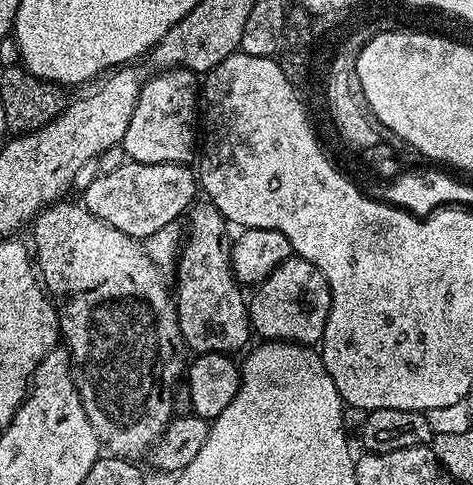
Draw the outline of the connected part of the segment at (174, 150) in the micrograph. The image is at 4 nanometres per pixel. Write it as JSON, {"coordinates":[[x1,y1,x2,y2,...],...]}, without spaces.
{"coordinates":[[170,67,152,82,144,81,131,121,121,143,126,157,137,163,188,163,195,146,195,110,199,108,199,80,192,70]]}

